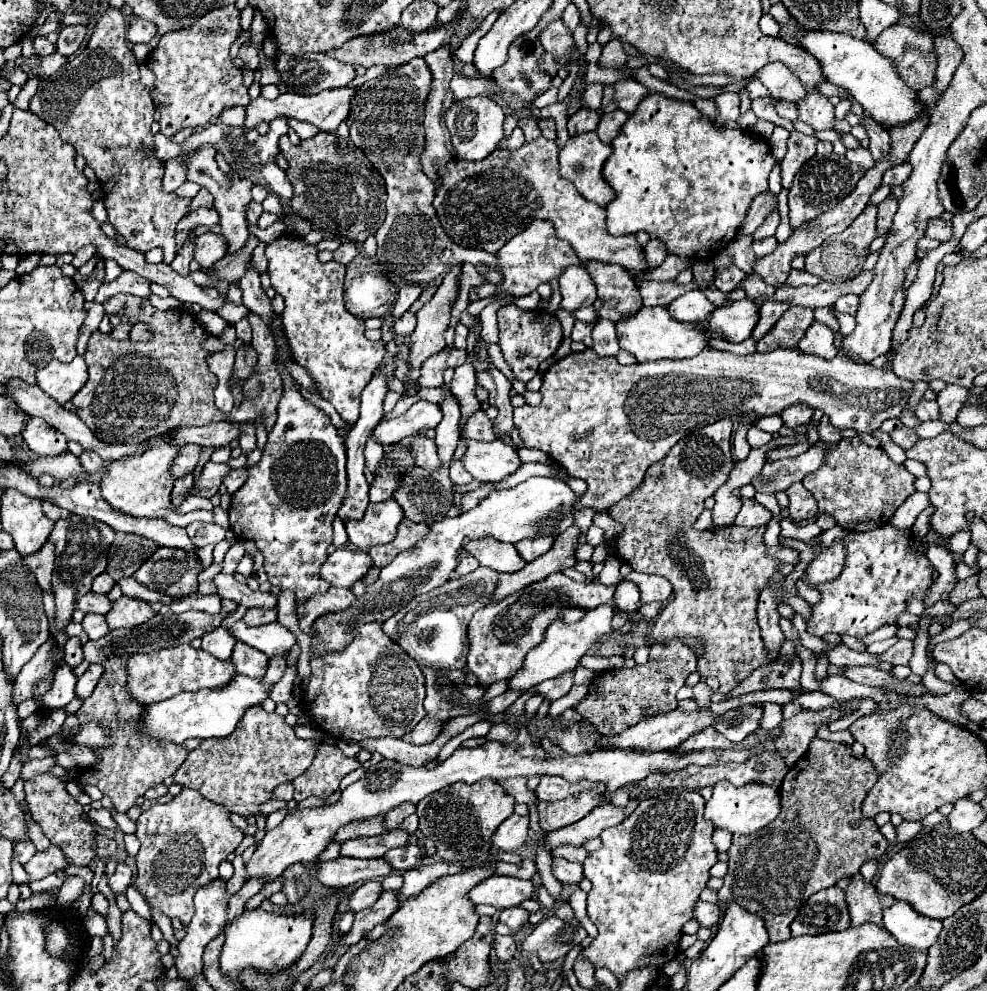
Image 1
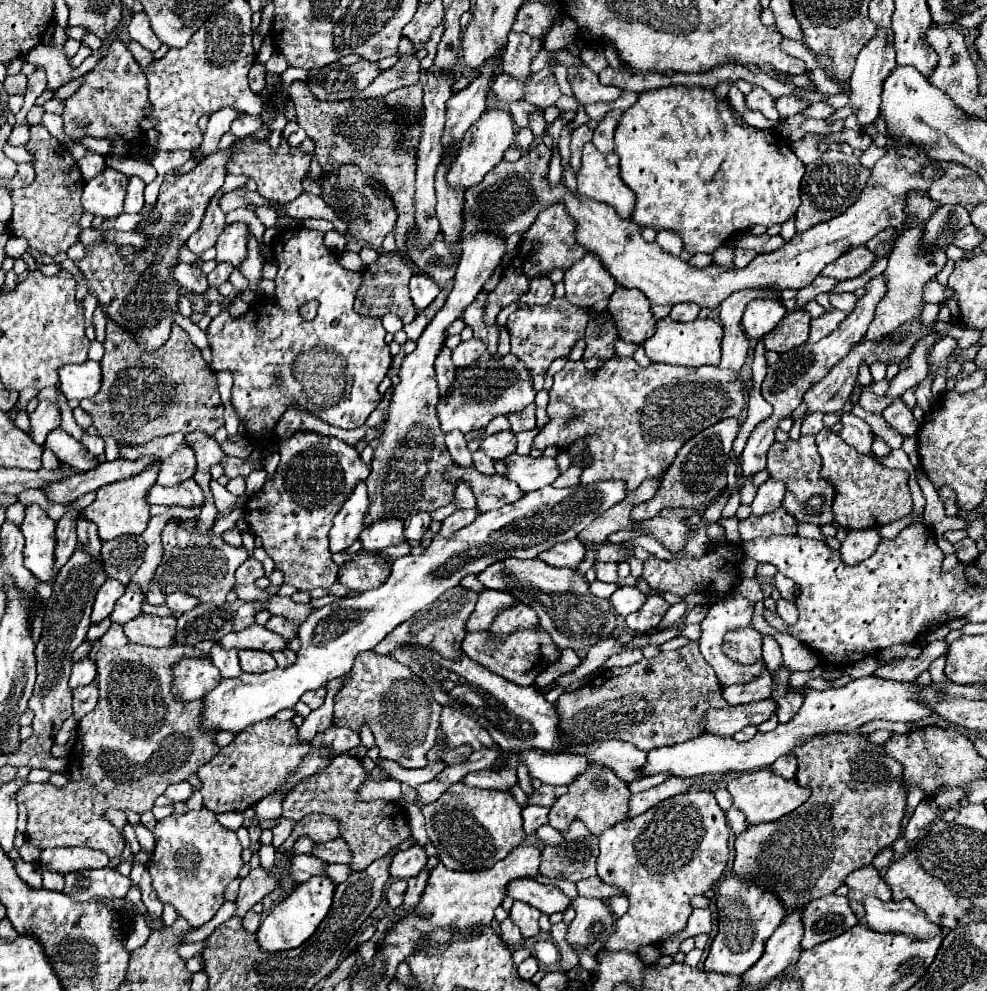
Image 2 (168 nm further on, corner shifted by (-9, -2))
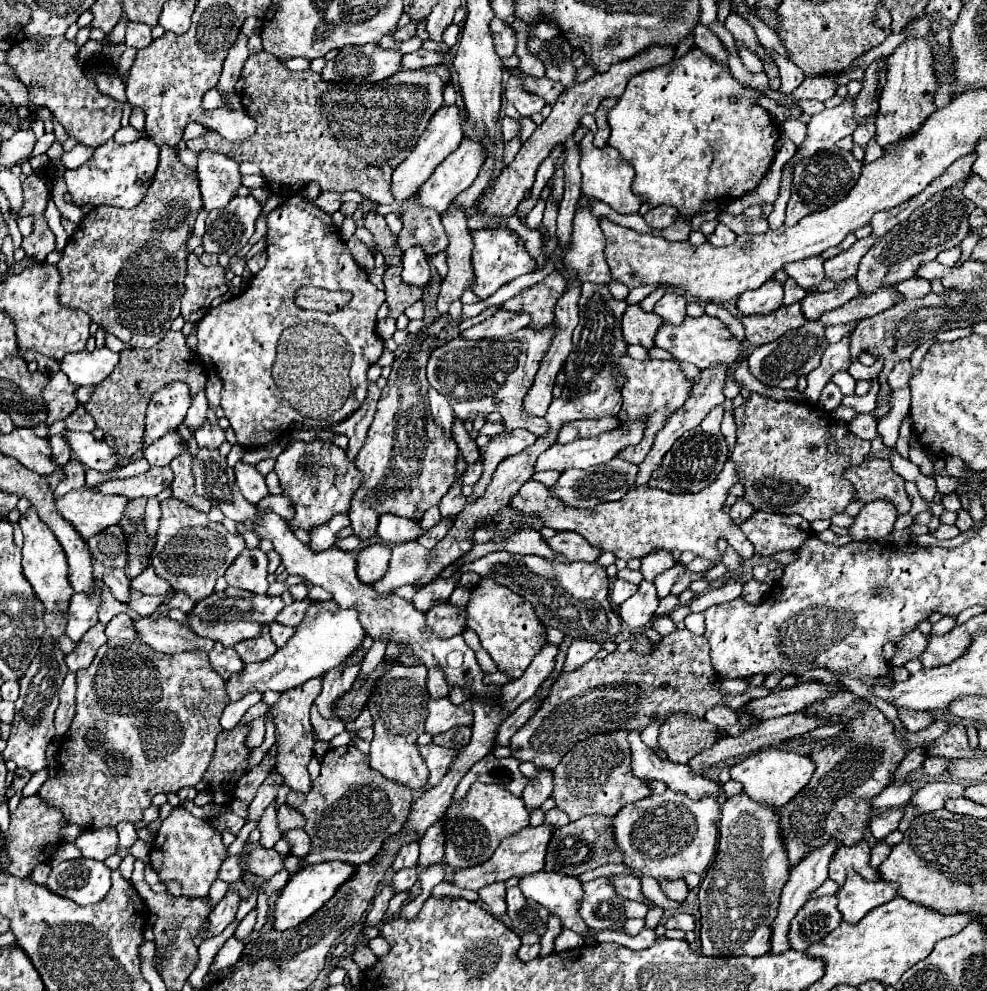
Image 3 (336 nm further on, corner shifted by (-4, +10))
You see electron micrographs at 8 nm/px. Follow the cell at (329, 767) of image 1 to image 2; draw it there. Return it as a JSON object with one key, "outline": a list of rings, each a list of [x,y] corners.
{"outline":[[[342,753],[338,755],[320,777],[312,777],[312,781],[304,781],[304,785],[298,785],[288,797],[282,801],[282,817],[288,817],[292,821],[300,821],[308,813],[324,813],[340,823],[340,837],[346,841],[352,861],[352,871],[366,869],[372,861],[380,859],[384,853],[388,853],[392,847],[400,845],[406,837],[410,837],[410,825],[408,825],[408,813],[404,807],[398,807],[396,803],[376,799],[376,801],[360,801],[358,789],[366,781],[366,769],[362,767],[362,761]]]}

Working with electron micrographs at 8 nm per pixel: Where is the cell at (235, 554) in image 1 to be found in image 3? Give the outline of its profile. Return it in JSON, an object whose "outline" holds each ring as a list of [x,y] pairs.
{"outline":[[[243,549],[239,557],[231,563],[225,573],[225,579],[231,587],[239,587],[251,593],[265,593],[267,583],[267,555],[257,549]]]}

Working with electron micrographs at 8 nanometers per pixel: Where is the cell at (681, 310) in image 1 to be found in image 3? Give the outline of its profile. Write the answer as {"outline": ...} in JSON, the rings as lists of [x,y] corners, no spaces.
{"outline":[[[665,293],[657,305],[655,305],[655,313],[659,317],[663,317],[665,321],[671,321],[673,325],[679,325],[683,319],[685,319],[685,297],[679,295],[679,293]]]}

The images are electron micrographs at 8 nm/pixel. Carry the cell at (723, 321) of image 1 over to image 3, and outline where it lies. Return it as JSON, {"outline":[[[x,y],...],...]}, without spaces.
{"outline":[[[775,279],[763,283],[755,291],[747,291],[737,299],[739,315],[767,315],[783,305],[783,285]]]}

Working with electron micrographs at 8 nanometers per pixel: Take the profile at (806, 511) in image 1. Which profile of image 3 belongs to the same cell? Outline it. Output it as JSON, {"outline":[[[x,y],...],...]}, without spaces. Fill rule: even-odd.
{"outline":[[[751,395],[745,409],[745,425],[737,431],[737,443],[731,453],[731,459],[737,463],[739,481],[745,485],[745,497],[753,503],[755,509],[763,509],[769,513],[799,513],[807,521],[815,519],[831,519],[853,501],[855,489],[841,475],[847,465],[859,465],[867,453],[871,451],[871,443],[859,437],[845,437],[847,425],[835,423],[825,411],[819,407],[811,407],[807,403],[777,403],[769,397]],[[833,435],[839,443],[839,453],[829,453],[827,437]]]}

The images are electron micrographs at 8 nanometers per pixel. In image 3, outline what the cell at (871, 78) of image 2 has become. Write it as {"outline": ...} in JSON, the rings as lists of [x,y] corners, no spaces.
{"outline":[[[847,95],[835,109],[825,109],[807,123],[807,137],[799,145],[791,161],[801,161],[821,149],[831,149],[841,137],[851,135],[857,129],[855,121],[855,97]]]}

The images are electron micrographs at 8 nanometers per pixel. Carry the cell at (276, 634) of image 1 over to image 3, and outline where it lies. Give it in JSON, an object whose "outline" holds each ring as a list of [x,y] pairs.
{"outline":[[[189,615],[189,625],[191,629],[201,635],[201,637],[209,637],[213,641],[221,641],[223,645],[235,645],[243,639],[251,639],[251,637],[259,637],[259,633],[263,631],[263,627],[267,625],[259,625],[253,621],[235,621],[235,623],[207,623],[201,621],[195,615]]]}

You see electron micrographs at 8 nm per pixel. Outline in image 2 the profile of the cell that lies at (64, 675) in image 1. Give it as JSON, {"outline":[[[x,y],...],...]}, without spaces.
{"outline":[[[86,655],[82,661],[72,665],[72,675],[70,675],[70,689],[76,689],[80,685],[90,685],[96,677],[96,663],[90,655]]]}

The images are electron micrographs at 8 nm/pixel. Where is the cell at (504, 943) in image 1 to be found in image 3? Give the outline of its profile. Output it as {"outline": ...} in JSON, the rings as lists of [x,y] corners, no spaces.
{"outline":[[[493,883],[487,885],[479,891],[481,901],[487,905],[489,913],[495,917],[503,917],[507,913],[507,903],[505,903],[505,883]]]}

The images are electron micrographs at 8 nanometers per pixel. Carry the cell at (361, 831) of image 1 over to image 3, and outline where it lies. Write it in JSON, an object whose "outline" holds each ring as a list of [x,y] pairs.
{"outline":[[[281,805],[279,807],[277,821],[279,821],[279,829],[283,833],[289,831],[289,829],[295,829],[295,827],[305,827],[305,823],[307,823],[307,819],[299,811],[295,811],[293,807],[289,807],[289,805]]]}

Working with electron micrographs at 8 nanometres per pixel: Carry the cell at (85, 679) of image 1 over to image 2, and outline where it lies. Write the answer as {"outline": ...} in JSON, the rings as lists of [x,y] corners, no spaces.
{"outline":[[[92,681],[92,685],[86,687],[76,687],[74,691],[74,721],[78,723],[86,713],[90,713],[96,707],[98,701],[98,689],[96,689],[96,681]]]}

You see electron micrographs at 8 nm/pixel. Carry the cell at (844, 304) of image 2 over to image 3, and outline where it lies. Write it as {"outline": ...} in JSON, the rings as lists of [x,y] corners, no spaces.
{"outline":[[[811,257],[805,261],[797,261],[791,265],[785,265],[785,273],[797,281],[799,287],[803,287],[809,293],[817,293],[817,287],[825,281],[823,275],[823,261],[821,257]]]}

